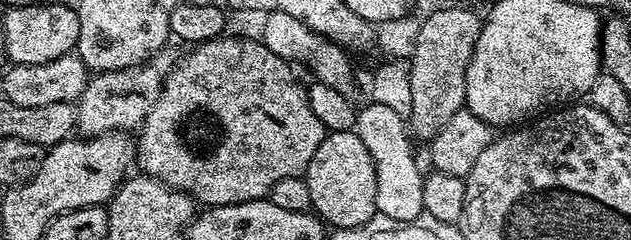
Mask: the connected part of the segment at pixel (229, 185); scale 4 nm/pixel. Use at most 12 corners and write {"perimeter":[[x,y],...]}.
{"perimeter":[[262,40],[198,43],[137,134],[207,208],[304,177],[329,133]]}

